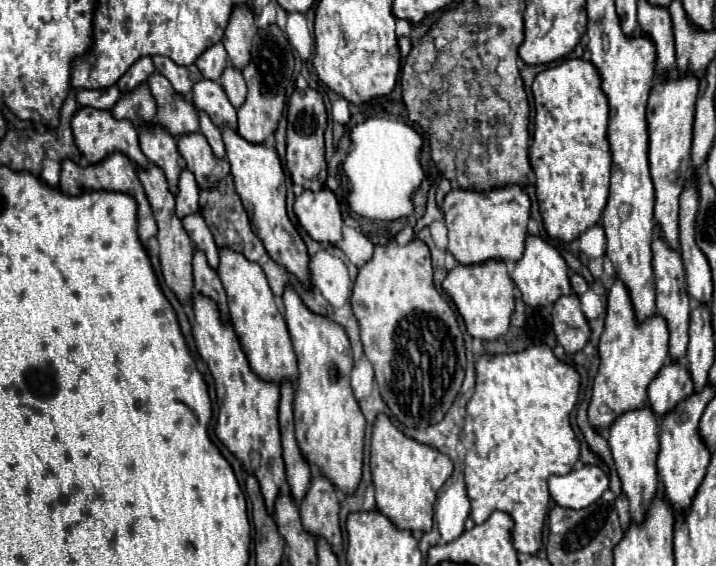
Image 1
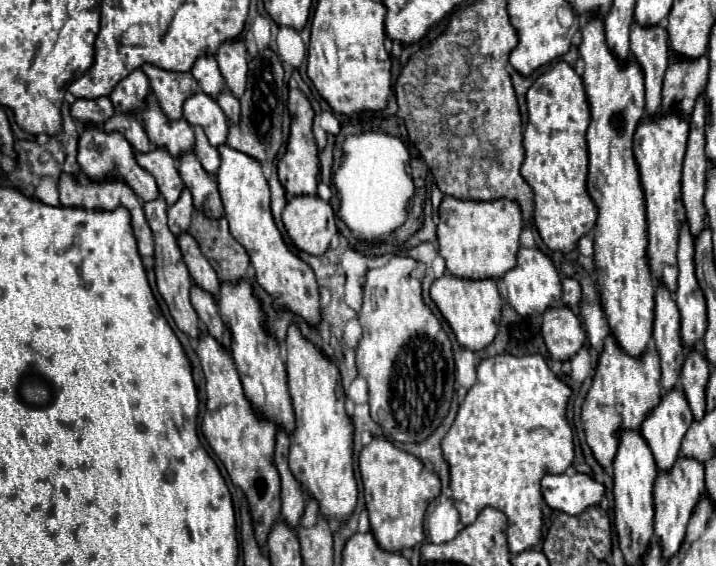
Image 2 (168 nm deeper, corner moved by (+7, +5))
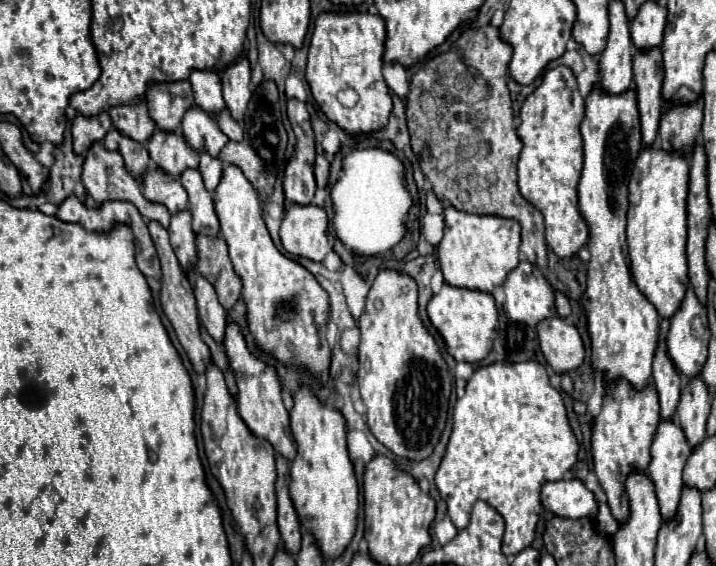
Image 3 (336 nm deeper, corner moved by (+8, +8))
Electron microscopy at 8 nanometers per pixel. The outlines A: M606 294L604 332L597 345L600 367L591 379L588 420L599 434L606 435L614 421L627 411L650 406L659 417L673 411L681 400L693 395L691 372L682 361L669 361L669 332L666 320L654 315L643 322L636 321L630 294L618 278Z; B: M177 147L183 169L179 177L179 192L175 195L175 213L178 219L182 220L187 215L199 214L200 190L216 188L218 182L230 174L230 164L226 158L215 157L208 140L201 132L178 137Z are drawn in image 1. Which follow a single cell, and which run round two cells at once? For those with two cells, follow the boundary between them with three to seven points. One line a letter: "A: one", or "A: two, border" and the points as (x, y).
A: two, border (669, 362), (649, 382), (646, 392), (648, 404)
B: two, border (183, 166), (194, 175), (195, 183), (201, 189)

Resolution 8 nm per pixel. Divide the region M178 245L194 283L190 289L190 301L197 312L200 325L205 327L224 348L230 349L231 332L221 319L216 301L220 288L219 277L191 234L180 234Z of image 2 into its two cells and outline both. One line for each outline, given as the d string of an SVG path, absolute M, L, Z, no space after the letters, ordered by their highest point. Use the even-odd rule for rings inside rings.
M183 232L178 237L178 245L193 283L216 297L220 288L219 277L203 254L197 240L188 232Z
M192 284L190 301L197 312L200 325L205 327L209 334L215 337L224 348L230 349L231 332L221 319L216 297L197 286L197 284Z

